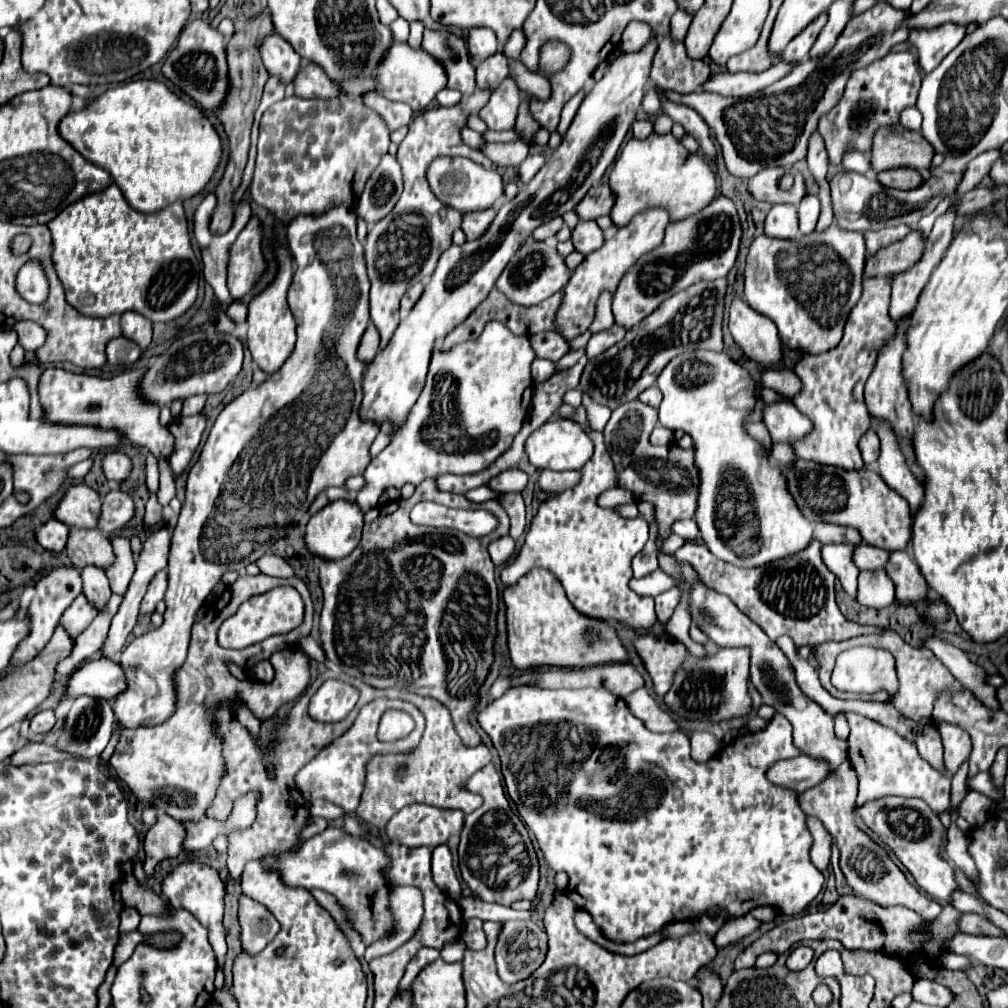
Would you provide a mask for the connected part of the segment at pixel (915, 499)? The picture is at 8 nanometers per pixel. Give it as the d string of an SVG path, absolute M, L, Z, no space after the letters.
M872 418L872 428L876 430L882 442L882 454L878 458L880 474L884 482L910 504L910 514L912 518L916 518L924 502L924 488L918 486L910 470L906 470L906 462L902 462L902 454L898 454L898 444L894 442L894 434L890 434L890 426L886 426L886 422Z

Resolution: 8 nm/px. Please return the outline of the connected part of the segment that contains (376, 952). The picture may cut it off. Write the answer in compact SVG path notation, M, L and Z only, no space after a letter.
M413 886L391 887L388 892L392 928L388 938L372 942L366 950L366 962L376 956L384 956L402 946L416 932L424 913L422 892Z

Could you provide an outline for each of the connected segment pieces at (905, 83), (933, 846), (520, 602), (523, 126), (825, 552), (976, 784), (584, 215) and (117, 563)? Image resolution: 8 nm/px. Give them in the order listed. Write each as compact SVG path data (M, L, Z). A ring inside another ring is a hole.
M890 52L888 56L872 62L870 66L854 70L846 82L844 94L838 104L818 122L818 132L826 142L830 162L834 166L840 166L842 154L848 146L854 146L856 150L868 154L874 132L882 126L898 124L898 114L902 112L902 108L916 104L920 82L922 70L916 64L916 56L910 52ZM864 102L868 102L870 106L866 106Z
M884 796L878 798L876 804L866 802L862 806L854 808L860 818L864 820L866 828L880 836L880 842L884 842L898 862L904 866L904 870L914 878L916 886L924 890L934 900L950 900L950 894L958 888L954 882L954 870L946 860L938 856L940 850L940 838L942 838L942 824L940 818L926 806L926 802L918 798L900 798L900 796Z
M534 568L524 574L514 586L504 590L504 604L508 652L512 664L520 670L544 664L584 668L604 662L626 662L626 648L616 636L614 622L592 620L578 614L574 606L570 606L558 578L554 578L548 570Z
M522 92L522 110L518 110L518 126L516 126L516 130L522 132L522 136L524 136L526 142L530 142L532 134L534 134L538 128L540 128L540 126L530 118L530 112L528 112L528 100L526 100L526 94Z
M826 544L822 546L822 560L828 566L828 570L836 574L844 592L852 600L856 600L858 588L856 578L852 578L852 572L858 572L858 568L850 562L850 550L854 550L854 546L850 544Z
M982 772L982 774L976 774L976 776L968 778L968 780L966 780L966 788L968 788L968 790L974 788L974 790L986 794L988 798L994 798L994 802L1002 796L1002 792L996 792L994 786L990 786L990 774L988 774L988 772Z
M600 184L598 188L592 188L592 190L586 194L586 198L582 198L582 202L578 202L576 214L578 214L582 220L596 220L596 218L600 218L600 216L610 214L614 202L616 202L616 196L614 196L614 192L610 190L610 186Z
M114 536L110 538L112 548L114 548L114 562L106 566L106 576L110 580L110 588L116 594L124 594L130 578L134 574L134 554L130 548L130 540L124 536Z

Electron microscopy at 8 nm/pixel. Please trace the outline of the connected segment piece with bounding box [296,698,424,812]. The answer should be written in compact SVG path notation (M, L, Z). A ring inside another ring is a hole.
M376 698L372 700L370 704L366 704L358 718L354 720L354 724L340 736L336 738L334 742L330 742L328 746L324 746L318 756L314 756L298 774L296 774L296 788L310 796L310 798L322 798L322 800L328 800L336 806L342 806L346 812L354 812L358 802L360 802L360 794L362 794L362 788L364 788L364 774L366 774L366 762L374 756L374 754L394 754L394 752L408 752L412 750L418 742L420 742L420 736L422 736L422 730L424 730L424 718L420 714L420 710L410 704L410 702L402 702L402 700L388 700L388 698ZM388 708L396 708L396 710L404 710L404 712L410 712L416 726L414 730L400 738L400 740L394 740L394 742L380 742L376 732L378 732L378 722L380 722L380 716L388 710Z

